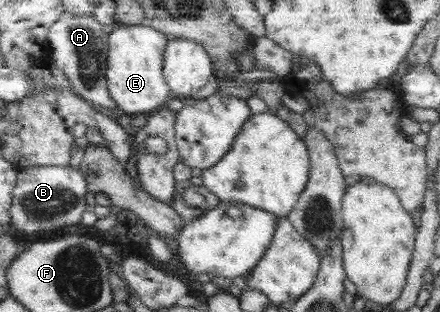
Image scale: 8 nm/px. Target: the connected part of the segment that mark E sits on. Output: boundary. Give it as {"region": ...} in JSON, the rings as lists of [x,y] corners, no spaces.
{"region":[[[144,24],[126,25],[114,29],[110,38],[109,91],[122,112],[154,114],[165,108],[174,93],[165,75],[165,54],[170,42],[166,33]]]}

